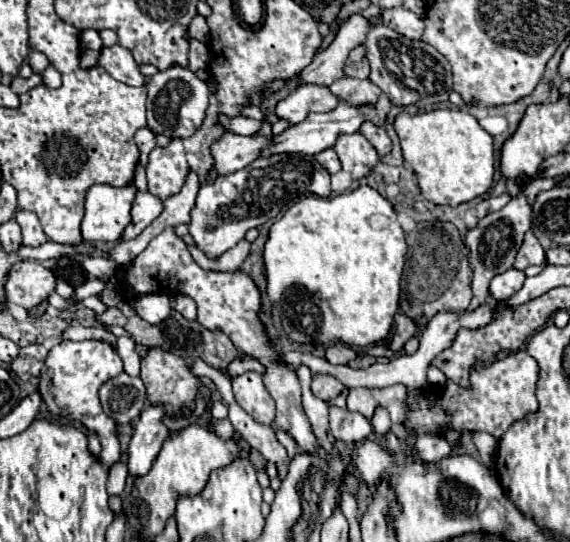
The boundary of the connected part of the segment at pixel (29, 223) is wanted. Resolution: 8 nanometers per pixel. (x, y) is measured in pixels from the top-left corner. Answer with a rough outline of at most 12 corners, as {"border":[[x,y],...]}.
{"border":[[16,211],[26,247],[46,243],[46,233],[30,211]]}

